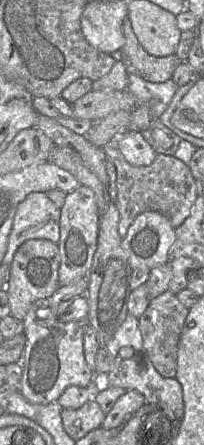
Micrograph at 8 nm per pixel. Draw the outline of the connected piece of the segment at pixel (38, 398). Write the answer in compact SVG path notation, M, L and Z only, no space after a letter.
M42 298L32 304L22 321L21 331L25 334L26 343L20 360L23 374L19 391L29 402L42 405L55 402L69 386L85 387L94 376L98 376L84 357L82 322L62 322L53 312L50 298Z

